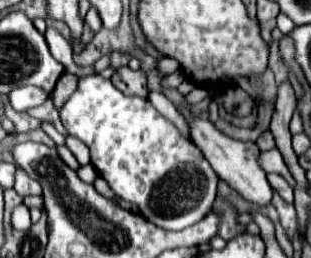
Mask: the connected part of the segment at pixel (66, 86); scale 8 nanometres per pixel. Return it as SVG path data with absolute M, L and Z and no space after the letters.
M68 72L58 80L58 84L56 84L54 92L52 92L52 102L54 102L56 110L60 110L68 102L68 98L76 92L74 90L76 82L78 82L78 78L74 74L68 74Z

